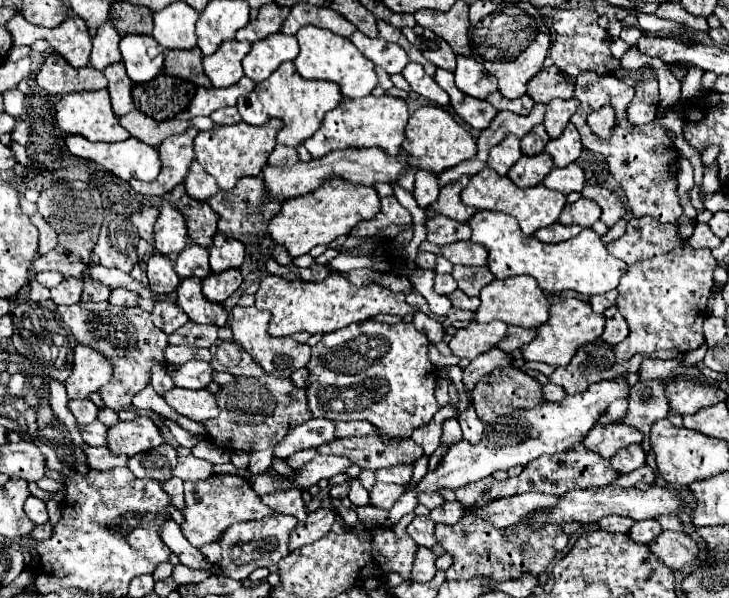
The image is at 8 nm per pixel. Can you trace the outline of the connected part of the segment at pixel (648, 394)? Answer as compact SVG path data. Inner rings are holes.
M673 376L666 379L650 379L650 381L638 381L632 387L632 399L628 405L626 419L622 423L634 425L644 431L646 443L642 443L644 451L650 453L650 441L648 441L648 429L656 419L662 419L668 415L670 403L666 397L666 387L673 380Z

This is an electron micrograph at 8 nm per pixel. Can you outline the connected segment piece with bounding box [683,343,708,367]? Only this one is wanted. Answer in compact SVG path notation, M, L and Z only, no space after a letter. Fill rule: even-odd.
M703 343L698 349L686 352L686 357L683 360L684 367L700 362L704 359L708 347L706 343Z

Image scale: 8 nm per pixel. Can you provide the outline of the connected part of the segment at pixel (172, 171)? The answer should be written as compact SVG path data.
M188 127L186 133L182 135L176 135L176 137L170 137L166 139L158 151L160 151L160 159L162 159L162 171L160 175L154 179L154 181L140 181L140 179L130 179L130 185L136 193L140 195L150 195L150 197L162 197L164 193L170 193L178 183L182 183L190 171L190 163L194 161L194 137L198 135L198 129L196 127Z

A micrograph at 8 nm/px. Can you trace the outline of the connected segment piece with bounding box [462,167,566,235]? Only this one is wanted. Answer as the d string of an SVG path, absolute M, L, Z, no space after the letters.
M488 167L482 169L480 173L472 175L470 183L462 191L462 203L472 205L476 209L492 209L492 211L502 211L518 219L520 229L524 235L532 235L540 227L548 227L558 221L564 205L566 205L566 195L560 191L552 191L548 187L534 185L534 187L516 187L506 175L498 175L496 171L490 171Z

